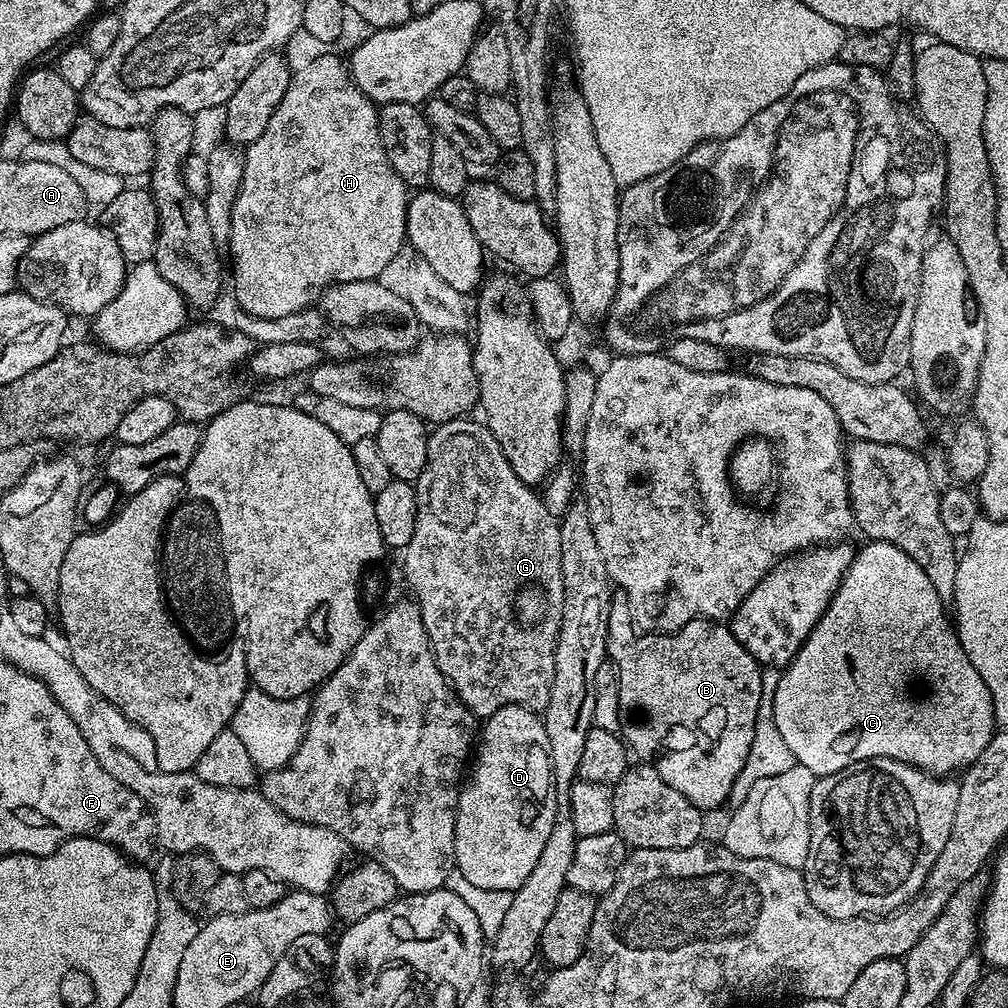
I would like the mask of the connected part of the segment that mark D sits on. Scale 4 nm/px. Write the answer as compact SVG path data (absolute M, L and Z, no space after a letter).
M520 704L504 706L483 721L484 733L479 733L478 743L474 748L474 763L471 765L472 777L467 777L466 783L460 789L460 801L456 807L456 868L474 886L482 886L482 890L506 890L513 893L530 878L530 870L538 866L538 858L542 858L542 850L550 839L550 830L554 830L556 821L556 789L552 782L552 763L548 757L548 739L544 729L543 719L531 708L524 708Z

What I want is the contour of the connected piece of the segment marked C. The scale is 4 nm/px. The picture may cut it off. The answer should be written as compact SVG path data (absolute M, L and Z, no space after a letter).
M874 540L865 543L865 548L855 553L852 556L852 565L848 567L848 573L845 574L842 582L838 586L838 590L834 594L834 598L828 604L828 609L822 614L822 618L814 626L814 630L806 638L806 642L800 648L800 653L795 656L794 659L788 663L788 667L783 669L779 673L780 681L776 687L776 694L774 700L774 722L778 722L778 731L782 733L782 738L786 742L786 746L790 746L790 751L794 753L794 758L798 764L806 766L806 770L813 772L817 778L821 776L829 776L835 772L840 772L843 768L848 767L850 763L850 757L848 757L848 748L860 748L859 755L864 758L871 758L873 756L885 756L891 760L897 760L903 764L909 764L915 768L921 768L924 772L927 772L929 776L938 776L941 778L951 777L952 772L957 772L957 774L963 773L978 757L984 754L986 746L992 741L994 733L997 731L998 725L996 719L994 718L994 706L992 705L992 699L990 698L990 690L986 690L986 682L982 682L982 677L978 675L978 670L974 670L974 666L970 662L970 658L966 658L966 650L962 650L960 645L960 639L956 636L956 629L954 627L953 621L948 620L944 617L944 612L946 612L946 606L938 598L938 590L934 590L934 586L930 582L930 578L926 578L926 574L922 570L922 566L918 566L918 562L914 562L914 558L910 558L902 550L898 550L898 546L893 544L887 544L881 540Z

